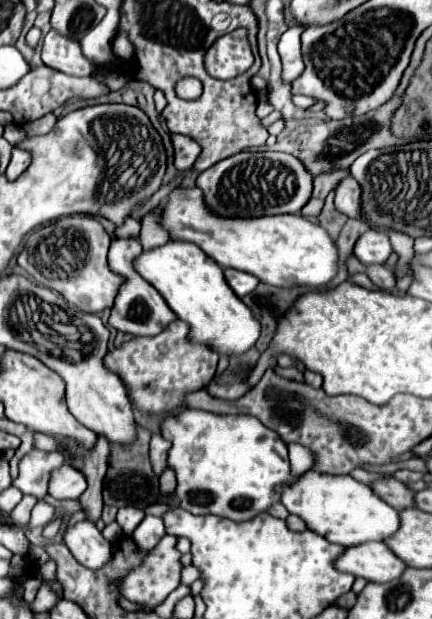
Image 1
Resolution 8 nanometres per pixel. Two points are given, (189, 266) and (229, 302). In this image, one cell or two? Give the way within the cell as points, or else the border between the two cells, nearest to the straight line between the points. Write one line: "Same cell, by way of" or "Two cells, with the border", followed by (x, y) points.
Same cell, by way of (207, 300)

